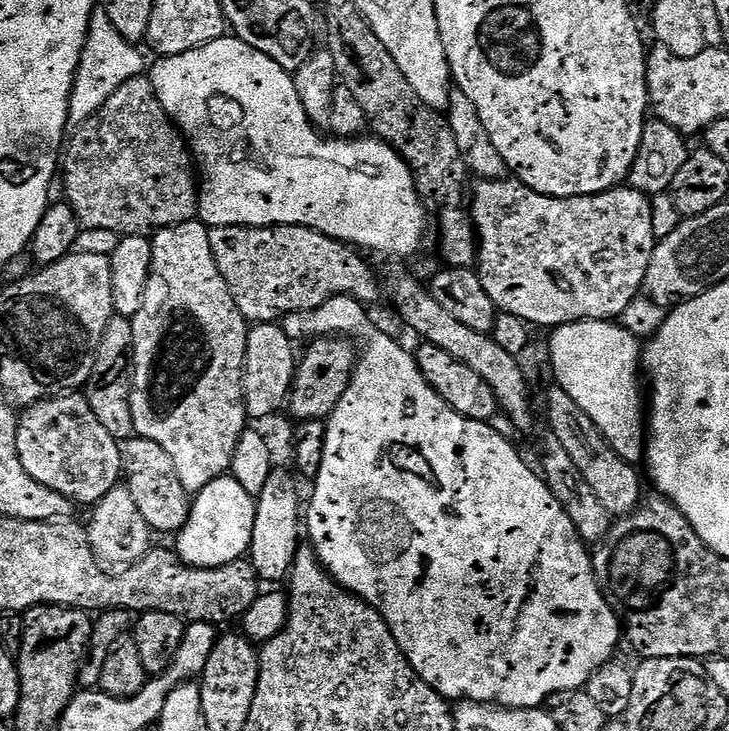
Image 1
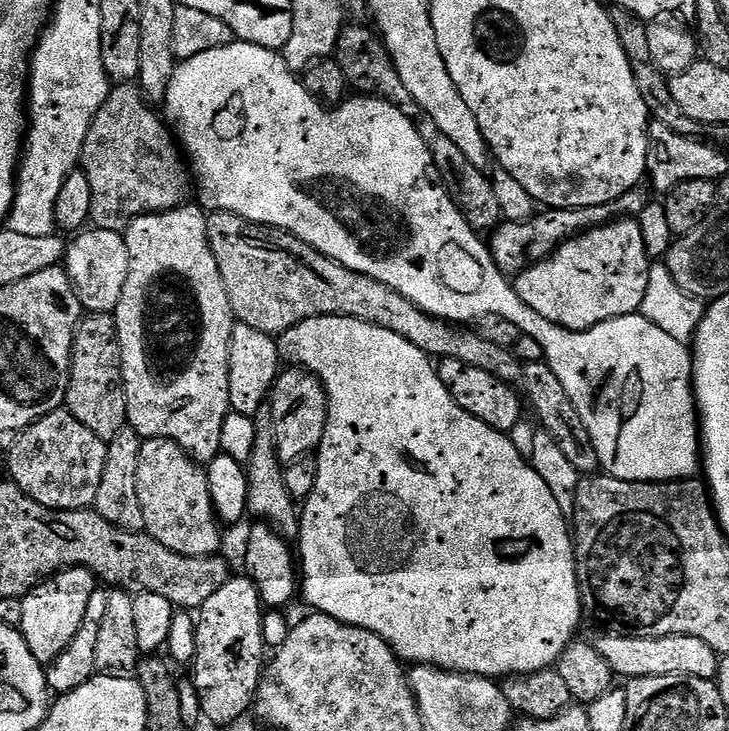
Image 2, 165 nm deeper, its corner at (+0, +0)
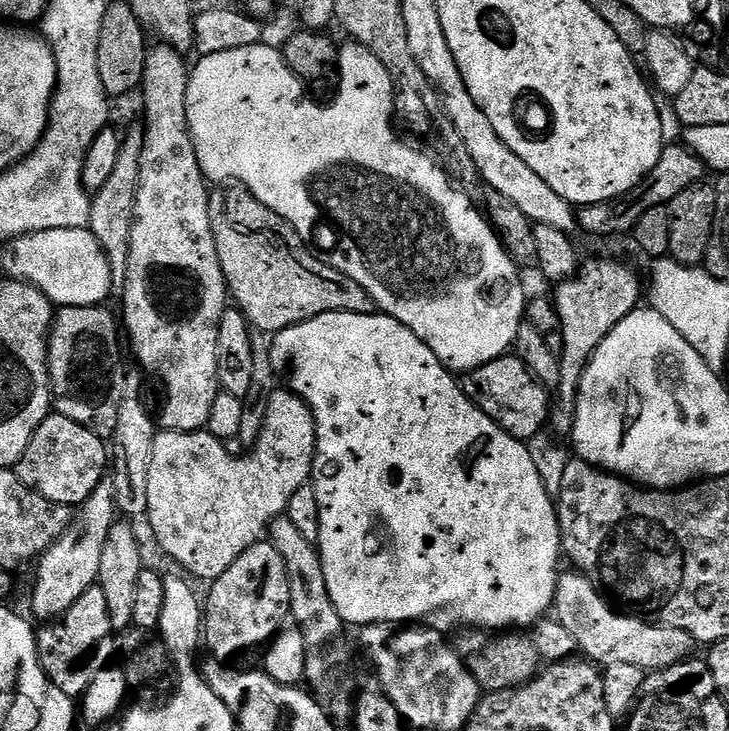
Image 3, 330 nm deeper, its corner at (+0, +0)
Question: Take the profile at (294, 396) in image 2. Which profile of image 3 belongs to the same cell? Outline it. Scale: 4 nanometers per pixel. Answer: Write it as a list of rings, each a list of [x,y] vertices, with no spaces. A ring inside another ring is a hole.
[[[285,390],[285,392],[276,392],[269,400],[266,400],[264,409],[264,428],[260,431],[260,437],[256,440],[254,450],[249,456],[231,456],[227,452],[225,441],[214,437],[208,430],[199,432],[169,432],[160,430],[155,433],[153,438],[153,448],[150,450],[149,460],[147,462],[148,477],[146,478],[147,487],[147,503],[148,511],[146,513],[146,521],[152,527],[152,536],[160,543],[160,548],[172,560],[177,560],[186,571],[189,577],[197,576],[200,580],[211,582],[216,580],[222,574],[226,574],[226,570],[233,562],[236,561],[250,547],[251,544],[257,543],[261,539],[260,536],[269,529],[272,521],[277,520],[279,516],[285,515],[289,510],[288,503],[292,500],[292,495],[299,490],[300,487],[309,483],[312,474],[312,459],[316,453],[316,423],[312,417],[312,411],[308,408],[308,403],[295,392]]]

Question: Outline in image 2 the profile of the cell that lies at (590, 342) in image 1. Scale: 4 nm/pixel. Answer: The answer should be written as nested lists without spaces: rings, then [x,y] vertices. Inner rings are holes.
[[[233,42],[218,50],[206,50],[206,54],[198,54],[189,60],[179,61],[173,71],[168,93],[162,104],[163,107],[168,107],[169,117],[167,116],[167,119],[190,161],[190,172],[194,177],[194,184],[198,192],[200,188],[201,201],[199,200],[199,203],[205,209],[233,212],[255,224],[280,228],[292,236],[296,236],[304,244],[310,245],[314,250],[318,250],[323,256],[336,260],[342,266],[346,266],[358,274],[369,276],[390,286],[390,290],[402,294],[402,298],[414,302],[414,306],[418,306],[422,311],[436,316],[440,320],[461,326],[471,325],[473,323],[471,320],[485,319],[484,321],[487,321],[489,318],[495,318],[497,321],[510,321],[514,326],[520,328],[521,336],[534,338],[534,342],[538,342],[538,346],[542,346],[544,360],[554,370],[554,374],[558,374],[558,382],[562,382],[562,386],[566,386],[566,394],[570,394],[570,402],[574,402],[574,406],[590,434],[590,442],[600,459],[600,468],[607,475],[639,484],[653,482],[669,484],[671,480],[693,479],[702,468],[702,437],[692,379],[693,353],[690,351],[689,345],[685,341],[666,334],[666,330],[658,330],[658,326],[654,326],[654,322],[650,322],[645,316],[639,314],[607,320],[598,326],[587,328],[584,332],[571,332],[568,328],[550,322],[550,318],[542,318],[542,314],[538,314],[538,310],[530,310],[530,306],[526,306],[526,302],[522,302],[522,298],[510,283],[509,277],[501,272],[494,262],[487,243],[483,239],[479,240],[481,237],[468,224],[467,216],[452,201],[452,195],[448,192],[447,187],[439,179],[432,180],[432,176],[434,177],[432,152],[424,140],[424,135],[420,133],[417,121],[405,114],[398,106],[391,104],[389,100],[382,100],[367,94],[360,94],[355,98],[357,100],[345,99],[339,106],[329,110],[304,89],[297,73],[288,69],[284,57],[279,51],[264,48],[260,44]]]

